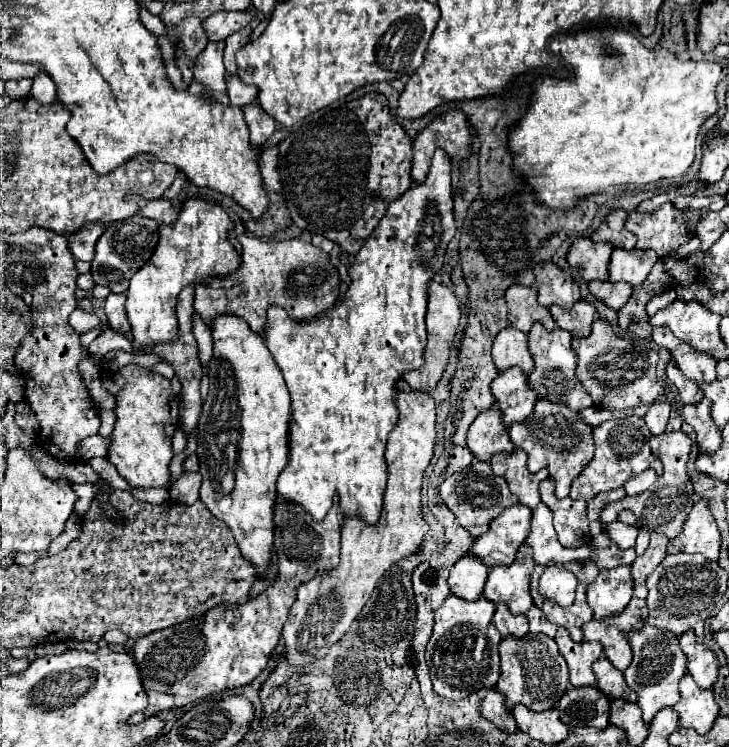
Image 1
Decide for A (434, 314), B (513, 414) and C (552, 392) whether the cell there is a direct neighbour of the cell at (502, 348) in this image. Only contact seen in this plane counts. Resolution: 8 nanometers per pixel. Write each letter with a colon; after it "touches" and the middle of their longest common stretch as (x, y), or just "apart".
A: apart
B: touches (514, 366)
C: touches (530, 353)

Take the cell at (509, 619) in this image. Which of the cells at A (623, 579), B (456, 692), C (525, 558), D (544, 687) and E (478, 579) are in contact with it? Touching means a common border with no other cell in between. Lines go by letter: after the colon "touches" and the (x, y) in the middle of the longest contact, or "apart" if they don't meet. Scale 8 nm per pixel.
A: apart
B: touches (492, 622)
C: touches (510, 610)
D: touches (518, 636)
E: apart

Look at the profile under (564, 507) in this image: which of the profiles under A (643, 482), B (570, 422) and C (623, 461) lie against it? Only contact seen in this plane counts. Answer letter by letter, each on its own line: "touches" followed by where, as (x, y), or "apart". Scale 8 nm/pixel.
A: apart
B: touches (554, 489)
C: touches (577, 498)

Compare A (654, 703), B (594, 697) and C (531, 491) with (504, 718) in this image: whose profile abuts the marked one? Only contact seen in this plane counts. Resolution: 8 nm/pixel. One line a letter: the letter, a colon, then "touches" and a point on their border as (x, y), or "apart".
A: apart
B: apart
C: apart

